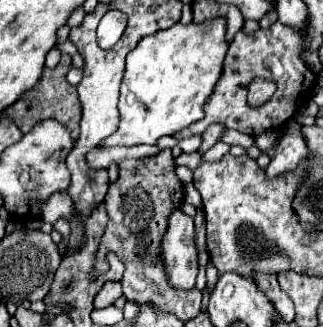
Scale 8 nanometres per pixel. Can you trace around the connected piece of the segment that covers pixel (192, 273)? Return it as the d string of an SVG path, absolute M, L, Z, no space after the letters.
M182 211L170 215L168 231L162 239L162 259L168 267L168 279L174 287L192 289L198 275L198 257L194 247L194 219Z

